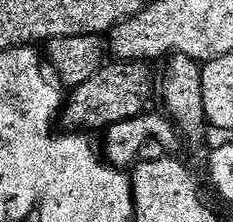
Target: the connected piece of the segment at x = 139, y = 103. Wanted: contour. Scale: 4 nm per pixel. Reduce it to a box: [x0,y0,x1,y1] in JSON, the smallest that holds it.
[61,61,157,133]

